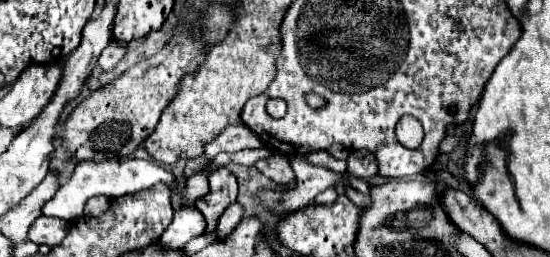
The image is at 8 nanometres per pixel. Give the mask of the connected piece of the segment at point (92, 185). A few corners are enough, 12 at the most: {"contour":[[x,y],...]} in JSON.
{"contour":[[144,159],[78,163],[42,213],[74,221],[108,199],[176,177]]}

